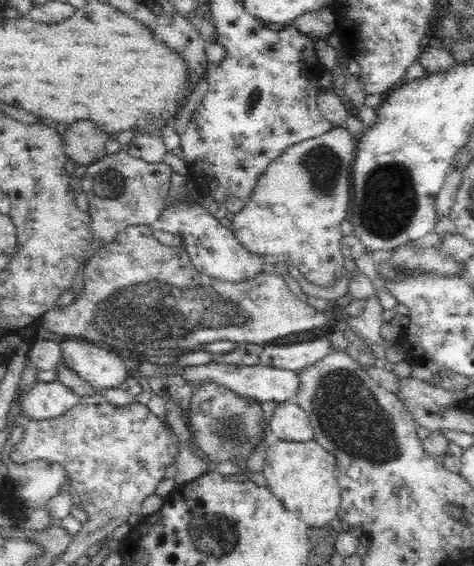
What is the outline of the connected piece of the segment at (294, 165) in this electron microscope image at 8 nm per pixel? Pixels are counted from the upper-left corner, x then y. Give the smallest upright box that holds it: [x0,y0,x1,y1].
[230,126,356,287]

